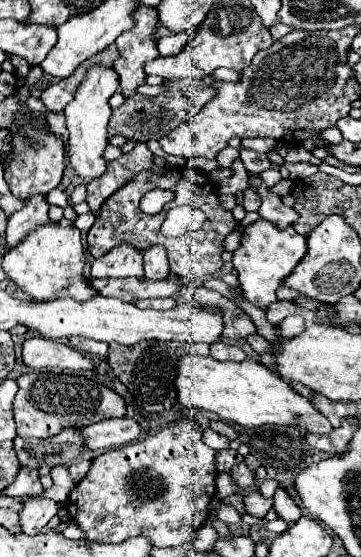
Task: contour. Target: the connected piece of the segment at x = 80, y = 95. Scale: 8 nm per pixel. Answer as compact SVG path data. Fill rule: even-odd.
M93 67L89 69L85 81L79 85L75 99L65 107L67 117L67 131L69 131L69 163L75 169L75 175L93 181L107 173L109 161L103 157L109 137L107 137L107 125L111 119L111 107L107 99L117 91L119 87L119 75L111 67Z

